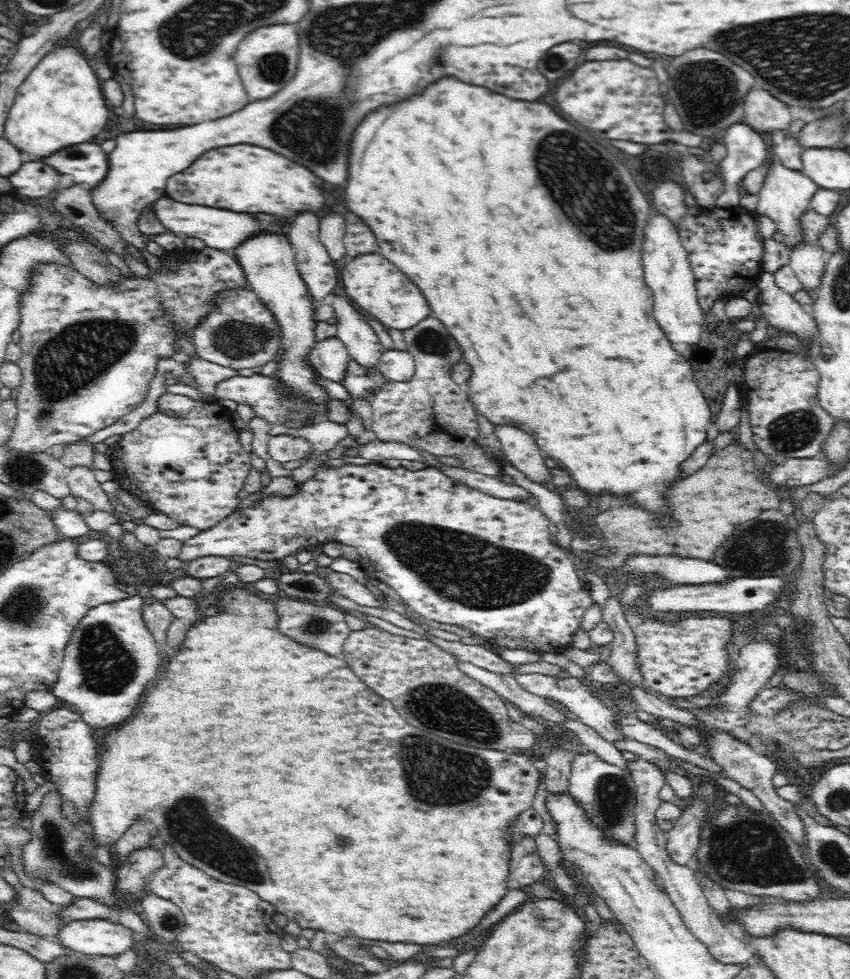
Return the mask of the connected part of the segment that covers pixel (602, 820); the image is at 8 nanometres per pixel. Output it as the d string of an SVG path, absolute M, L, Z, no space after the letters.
M590 750L575 756L571 762L571 769L572 772L570 772L568 788L566 789L568 794L572 795L572 798L576 799L582 808L585 808L588 818L592 819L596 826L602 827L608 838L616 839L617 842L632 842L630 845L634 845L636 783L628 769L622 769L617 765L610 764L595 751Z

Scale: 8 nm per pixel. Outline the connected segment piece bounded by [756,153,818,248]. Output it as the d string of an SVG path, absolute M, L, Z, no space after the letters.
M771 153L767 160L769 167L765 170L765 177L760 188L758 196L758 216L766 216L774 220L777 230L785 235L786 246L792 248L794 244L802 241L802 227L800 220L803 218L804 212L810 209L812 198L815 196L818 188L812 179L808 178L803 171L790 169L784 166L782 159Z

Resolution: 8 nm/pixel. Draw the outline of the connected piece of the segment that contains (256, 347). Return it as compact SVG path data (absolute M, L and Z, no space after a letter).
M236 287L230 290L218 291L212 298L211 304L215 307L207 312L200 320L197 328L194 328L192 343L195 346L196 354L208 362L218 364L224 368L244 369L263 367L268 362L274 360L274 356L280 350L282 344L282 328L278 323L276 315L270 311L266 303L260 302L256 292L249 287Z

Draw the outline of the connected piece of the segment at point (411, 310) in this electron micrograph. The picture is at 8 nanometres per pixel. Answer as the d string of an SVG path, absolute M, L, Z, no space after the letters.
M366 254L346 264L342 271L342 282L346 286L346 294L366 310L366 314L372 314L372 318L378 318L390 329L406 331L415 328L424 318L430 318L428 312L428 300L424 300L424 294L400 272L396 266L392 266L384 256L380 254Z

